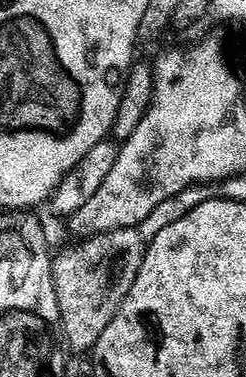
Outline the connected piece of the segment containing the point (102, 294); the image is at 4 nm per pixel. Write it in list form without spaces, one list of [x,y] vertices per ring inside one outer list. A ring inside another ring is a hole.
[[[133,226],[88,235],[76,243],[76,247],[67,247],[54,256],[51,276],[55,278],[60,316],[72,348],[94,348],[133,285],[145,240],[138,226]]]

